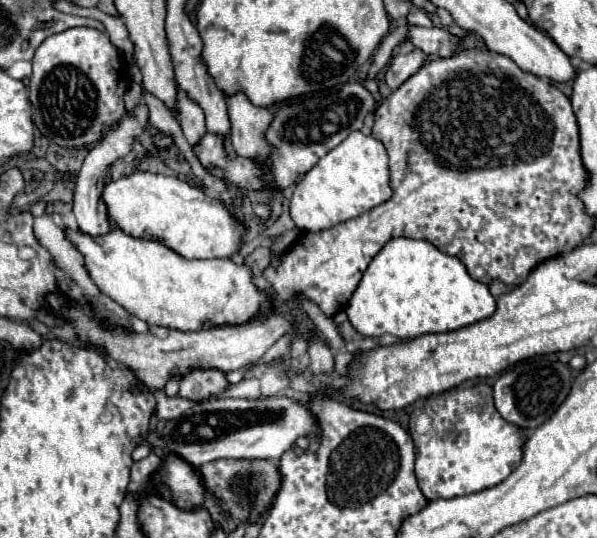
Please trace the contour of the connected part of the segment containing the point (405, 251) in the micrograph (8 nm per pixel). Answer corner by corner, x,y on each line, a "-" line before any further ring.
393,238
363,272
345,312
353,328
363,336
379,338
393,334
409,340
423,334
459,330
485,320
495,312
495,298
487,284
473,280
455,256
439,252
425,240

